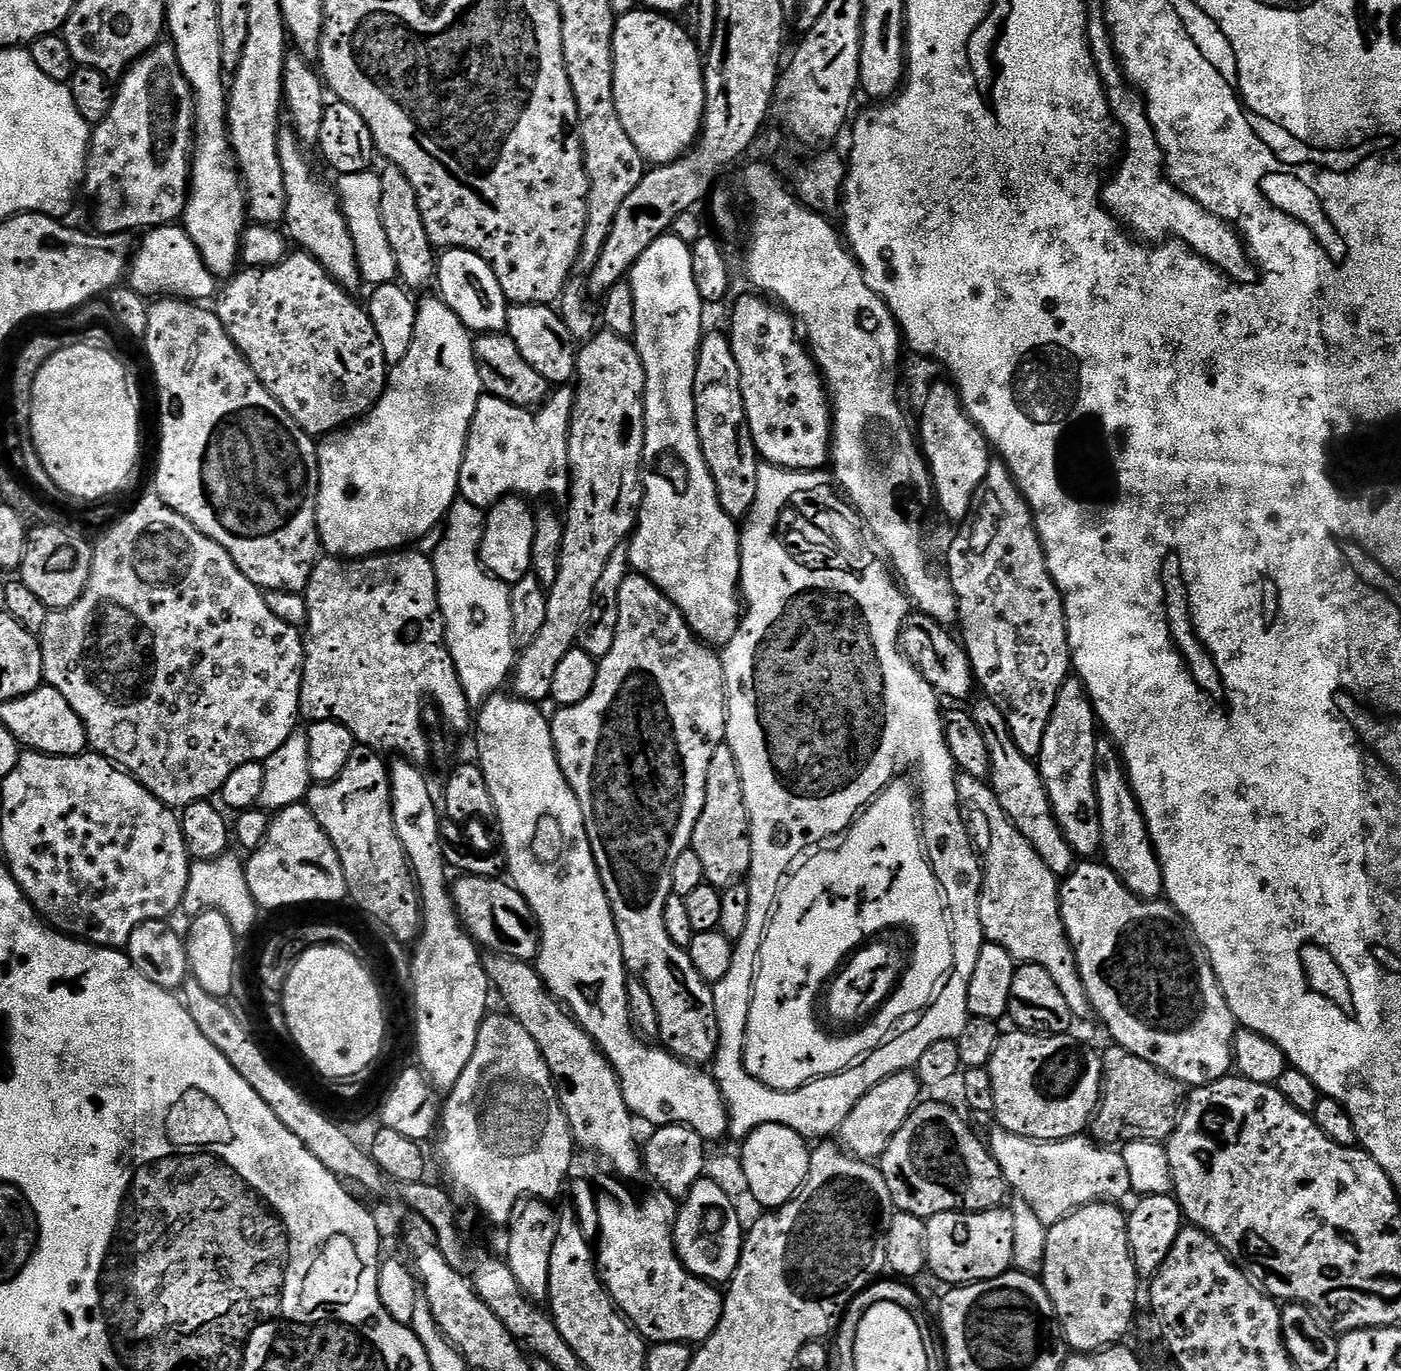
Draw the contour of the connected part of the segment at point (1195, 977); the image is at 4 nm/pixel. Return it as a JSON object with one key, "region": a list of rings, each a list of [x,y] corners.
{"region":[[[1080,862],[1076,867],[1063,877],[1060,884],[1060,913],[1064,929],[1068,931],[1068,940],[1072,943],[1072,949],[1076,955],[1076,965],[1082,978],[1082,986],[1086,986],[1088,1003],[1093,1013],[1100,1015],[1102,1023],[1108,1027],[1108,1032],[1113,1036],[1115,1043],[1121,1048],[1130,1050],[1130,1054],[1138,1054],[1138,1058],[1146,1058],[1158,1070],[1170,1074],[1176,1080],[1181,1080],[1186,1086],[1199,1086],[1202,1084],[1213,1084],[1221,1080],[1223,1076],[1229,1075],[1233,1071],[1232,1043],[1236,1037],[1237,1023],[1236,1015],[1230,1010],[1230,1006],[1224,997],[1224,991],[1220,989],[1218,978],[1212,969],[1212,963],[1208,960],[1208,955],[1204,953],[1204,948],[1192,934],[1191,928],[1184,923],[1184,920],[1176,912],[1176,907],[1168,903],[1167,899],[1144,900],[1140,896],[1135,896],[1130,889],[1124,885],[1103,862]]]}

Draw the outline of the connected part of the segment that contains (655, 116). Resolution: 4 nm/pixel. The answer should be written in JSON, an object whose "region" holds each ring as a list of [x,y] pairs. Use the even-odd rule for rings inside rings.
{"region":[[[633,10],[623,13],[616,21],[614,36],[614,104],[618,106],[618,118],[622,118],[622,127],[626,134],[630,134],[630,142],[638,146],[638,154],[642,154],[645,162],[652,166],[661,164],[671,164],[673,160],[680,159],[685,152],[689,151],[697,143],[698,137],[704,126],[704,103],[706,94],[704,93],[704,60],[693,33],[688,32],[680,24],[675,24],[673,17],[668,14],[661,14],[651,10]]]}

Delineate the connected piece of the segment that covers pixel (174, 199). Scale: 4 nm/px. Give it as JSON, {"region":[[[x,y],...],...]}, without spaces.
{"region":[[[171,42],[155,44],[124,73],[115,89],[110,114],[95,125],[92,142],[88,145],[86,188],[88,184],[88,196],[96,207],[95,231],[118,236],[135,233],[135,228],[151,230],[175,225],[188,205],[195,138],[196,98],[186,74],[182,74],[176,48]]]}

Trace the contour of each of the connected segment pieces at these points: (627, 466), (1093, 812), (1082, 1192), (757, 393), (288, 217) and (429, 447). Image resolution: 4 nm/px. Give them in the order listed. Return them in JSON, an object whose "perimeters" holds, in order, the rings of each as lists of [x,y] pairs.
{"perimeters":[[[[607,330],[597,331],[591,340],[579,349],[574,377],[572,425],[568,431],[568,466],[570,469],[570,499],[558,578],[550,585],[546,602],[546,626],[538,638],[523,649],[510,676],[510,688],[522,700],[548,700],[554,686],[554,674],[562,658],[577,647],[580,633],[588,619],[594,590],[602,578],[602,570],[610,558],[621,551],[622,545],[633,535],[640,508],[644,505],[644,391],[646,370],[635,343],[627,336]]],[[[1070,678],[1058,690],[1050,722],[1046,722],[1046,735],[1038,757],[1040,777],[1052,803],[1058,826],[1070,842],[1073,852],[1080,858],[1092,858],[1102,848],[1102,826],[1096,789],[1096,741],[1098,721],[1086,686],[1079,678]]],[[[993,1127],[988,1137],[989,1152],[1002,1170],[1007,1187],[1020,1196],[1018,1197],[1028,1208],[1034,1210],[1038,1220],[1049,1228],[1058,1223],[1064,1216],[1077,1210],[1082,1205],[1113,1200],[1120,1202],[1124,1196],[1131,1195],[1132,1183],[1124,1155],[1117,1149],[1101,1146],[1091,1137],[1081,1134],[1060,1141],[1036,1141],[1016,1135],[1002,1127]]],[[[760,294],[751,295],[742,297],[732,308],[730,339],[734,358],[738,358],[742,402],[746,406],[746,418],[756,451],[767,463],[768,460],[772,463],[769,465],[780,470],[814,472],[823,469],[823,464],[828,464],[833,455],[834,405],[828,385],[820,367],[816,365],[809,345],[802,339],[795,319],[771,299]]],[[[281,131],[280,137],[278,138],[278,158],[282,162],[282,178],[286,182],[286,210],[284,211],[283,223],[285,225],[288,224],[288,228],[286,227],[287,235],[291,237],[291,239],[293,236],[293,238],[300,243],[297,245],[299,245],[303,251],[309,252],[347,292],[353,294],[359,293],[359,288],[362,288],[360,262],[354,248],[354,238],[350,234],[348,223],[340,207],[340,197],[333,189],[331,192],[331,190],[316,177],[316,172],[312,169],[312,164],[308,161],[307,154],[303,151],[307,152],[302,147],[300,137],[296,135],[295,131]]],[[[432,294],[423,301],[419,301],[416,309],[416,321],[414,322],[414,342],[410,342],[410,350],[406,350],[406,358],[402,362],[391,365],[388,374],[388,383],[377,404],[372,407],[366,419],[361,418],[341,428],[319,441],[316,453],[318,454],[318,466],[320,467],[320,501],[318,502],[318,514],[316,525],[320,528],[320,543],[323,551],[332,558],[363,558],[373,554],[383,554],[393,550],[412,546],[415,540],[420,540],[436,523],[447,517],[448,509],[458,499],[460,491],[460,467],[464,457],[464,448],[468,444],[468,431],[470,422],[474,418],[474,410],[478,406],[482,389],[480,387],[480,375],[476,365],[476,355],[472,349],[473,333],[439,295]]]]}

